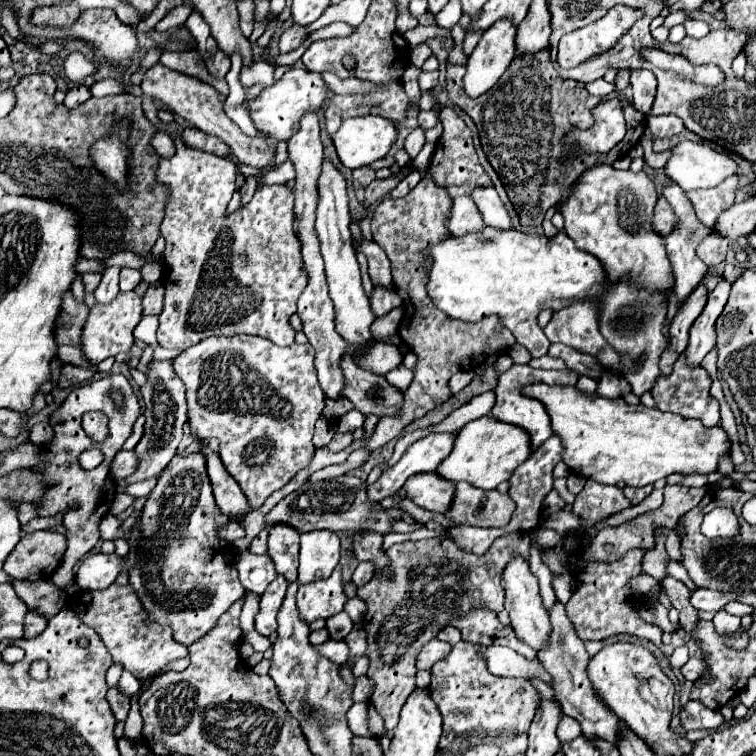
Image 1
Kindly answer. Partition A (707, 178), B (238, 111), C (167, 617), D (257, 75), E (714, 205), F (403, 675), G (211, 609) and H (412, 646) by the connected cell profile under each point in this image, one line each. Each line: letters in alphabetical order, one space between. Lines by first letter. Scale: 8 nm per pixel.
A
B
C G
D
E
F H

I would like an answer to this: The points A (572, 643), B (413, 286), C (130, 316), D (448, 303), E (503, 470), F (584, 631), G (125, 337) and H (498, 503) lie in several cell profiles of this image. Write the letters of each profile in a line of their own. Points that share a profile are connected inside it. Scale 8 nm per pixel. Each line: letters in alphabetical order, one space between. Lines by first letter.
A
B
C G
D
E
F
H

